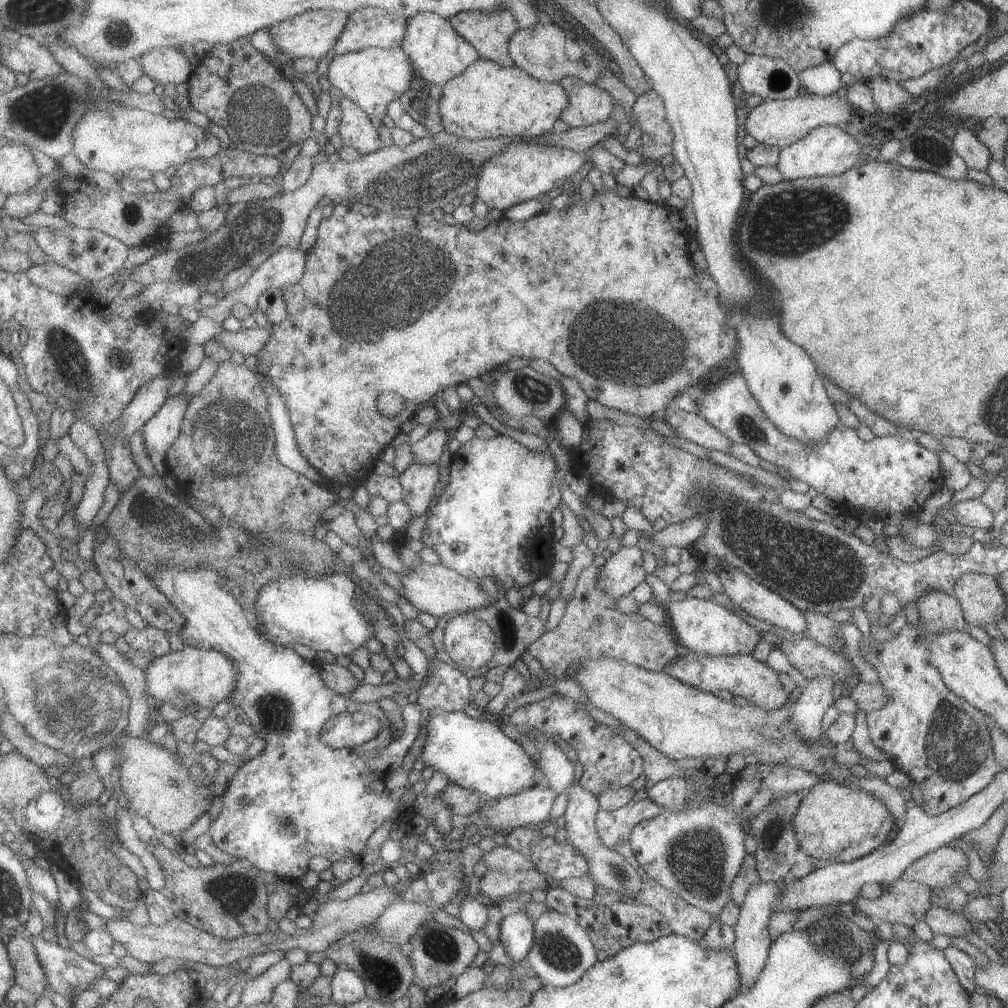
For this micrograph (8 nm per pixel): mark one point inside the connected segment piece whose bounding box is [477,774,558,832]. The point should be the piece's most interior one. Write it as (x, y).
(533, 806)

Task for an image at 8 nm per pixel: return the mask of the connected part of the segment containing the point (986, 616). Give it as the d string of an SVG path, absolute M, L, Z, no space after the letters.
M967 572L957 578L951 594L957 598L969 627L995 625L1007 614L1005 596L991 576Z

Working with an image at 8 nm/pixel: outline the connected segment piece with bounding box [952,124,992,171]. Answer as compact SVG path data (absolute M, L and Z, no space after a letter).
M955 124L955 135L952 138L953 150L963 160L967 169L985 171L991 160L989 150L963 125Z

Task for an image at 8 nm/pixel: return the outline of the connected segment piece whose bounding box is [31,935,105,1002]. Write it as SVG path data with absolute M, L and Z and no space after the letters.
M41 935L31 937L31 942L37 950L48 984L68 1001L74 1002L77 995L93 986L95 979L104 978L105 967L75 950L47 942Z

